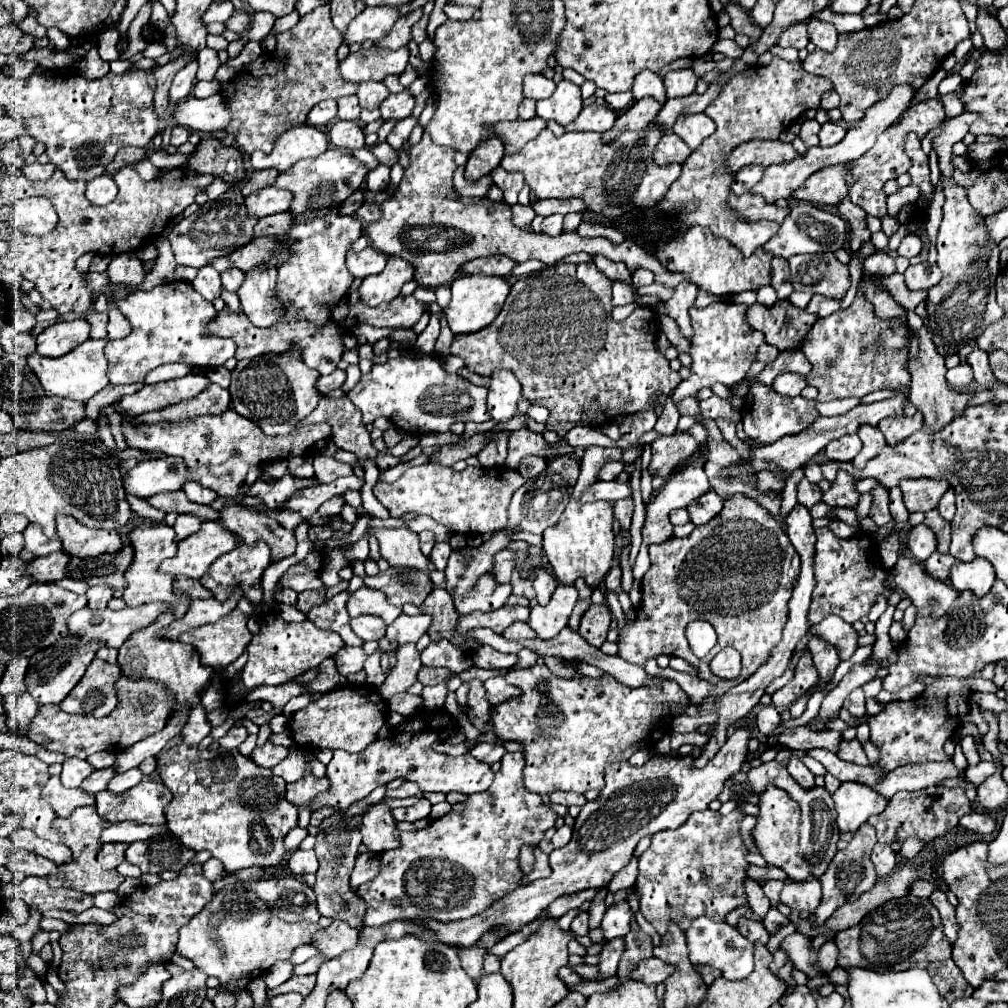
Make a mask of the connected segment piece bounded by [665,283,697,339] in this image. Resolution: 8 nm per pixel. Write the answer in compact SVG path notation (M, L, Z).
M679 283L675 287L675 295L669 301L665 301L667 315L677 321L681 333L687 339L689 339L689 309L693 307L695 297L697 297L697 287L693 283Z

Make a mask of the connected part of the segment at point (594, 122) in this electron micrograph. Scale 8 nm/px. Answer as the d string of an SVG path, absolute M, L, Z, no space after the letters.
M589 105L589 107L583 107L581 113L577 115L577 119L571 121L569 125L559 125L559 123L551 121L551 125L547 125L547 127L557 137L561 137L569 131L597 131L597 133L603 133L603 131L613 127L615 117L617 115L611 109L607 109L605 105Z

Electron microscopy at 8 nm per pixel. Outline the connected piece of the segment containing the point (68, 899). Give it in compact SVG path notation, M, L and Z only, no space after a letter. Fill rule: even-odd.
M25 877L17 887L17 897L21 897L31 909L45 913L49 909L63 909L69 913L83 913L93 907L93 897L83 895L73 889L53 889L45 877Z

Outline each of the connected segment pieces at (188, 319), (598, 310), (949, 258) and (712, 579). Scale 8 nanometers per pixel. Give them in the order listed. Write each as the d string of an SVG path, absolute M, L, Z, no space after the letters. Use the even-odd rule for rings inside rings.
M185 281L163 283L163 285L153 287L151 291L133 291L125 301L119 301L119 311L131 323L131 333L125 339L107 341L107 345L105 345L105 355L109 357L109 381L113 385L143 381L143 377L151 369L165 365L165 363L185 363L189 367L215 369L215 367L221 367L227 359L231 359L235 355L235 343L229 337L205 335L205 329L217 317L217 311L211 301L205 301Z
M593 263L549 265L549 267L541 269L539 273L531 273L531 275L527 275L527 277L517 279L517 281L513 283L513 287L511 287L511 293L509 293L509 297L507 297L507 301L505 301L501 313L497 315L497 319L495 319L489 327L477 331L477 333L471 333L471 335L455 335L455 341L453 341L453 345L451 345L451 353L453 353L453 355L459 355L459 357L465 361L467 369L473 371L473 373L477 373L477 375L491 377L495 369L509 369L509 371L519 379L519 383L521 383L521 387L523 387L523 397L527 397L531 403L543 405L543 407L547 407L547 409L551 411L551 415L549 415L549 419L547 419L547 425L553 427L553 429L559 427L559 425L563 425L563 423L567 423L567 421L569 421L571 425L583 423L583 425L589 425L589 427L607 425L607 423L613 421L613 417L615 417L617 413L637 413L637 411L645 411L645 409L653 407L653 405L655 405L655 403L653 403L655 397L657 397L657 403L663 407L665 401L667 401L667 397L669 397L669 395L673 393L673 389L681 383L681 377L679 377L677 371L673 371L673 369L669 367L669 361L667 361L661 353L657 353L657 347L655 347L655 341L657 341L657 335L659 335L657 317L653 315L651 307L637 307L637 309L631 313L631 317L627 317L627 319L621 321L621 323L615 323L615 321L611 319L611 297L609 297L609 289L611 289L611 281L609 281Z
M963 111L961 115L953 117L941 135L933 141L933 147L939 155L939 169L945 175L943 191L945 191L945 205L943 205L943 221L937 235L937 265L943 271L943 279L929 289L927 297L927 313L931 315L931 329L933 329L933 343L939 355L949 357L955 355L963 345L977 339L987 325L1005 317L1005 311L995 301L995 277L999 273L999 247L981 243L981 217L973 213L973 207L967 201L965 187L959 187L953 179L953 165L951 165L951 147L953 143L961 141L969 125L977 121L979 113ZM977 245L977 247L975 247Z
M729 497L725 499L723 511L717 517L713 517L713 521L695 527L689 537L683 539L671 537L665 543L649 545L649 555L651 555L651 567L641 583L643 599L637 609L635 623L627 625L619 635L619 643L617 643L619 655L625 657L629 663L637 663L637 665L645 665L649 657L657 657L657 655L681 657L699 669L701 679L719 685L719 689L715 691L727 691L729 687L749 679L751 673L757 671L759 665L763 665L769 659L771 649L781 641L783 637L781 631L789 619L787 603L791 599L791 587L799 577L801 561L787 533L751 497ZM695 619L709 621L717 631L717 647L711 651L709 659L725 647L733 647L741 653L743 663L739 677L719 681L719 677L713 677L709 669L709 661L697 659L691 653L685 639L685 627L689 621Z

